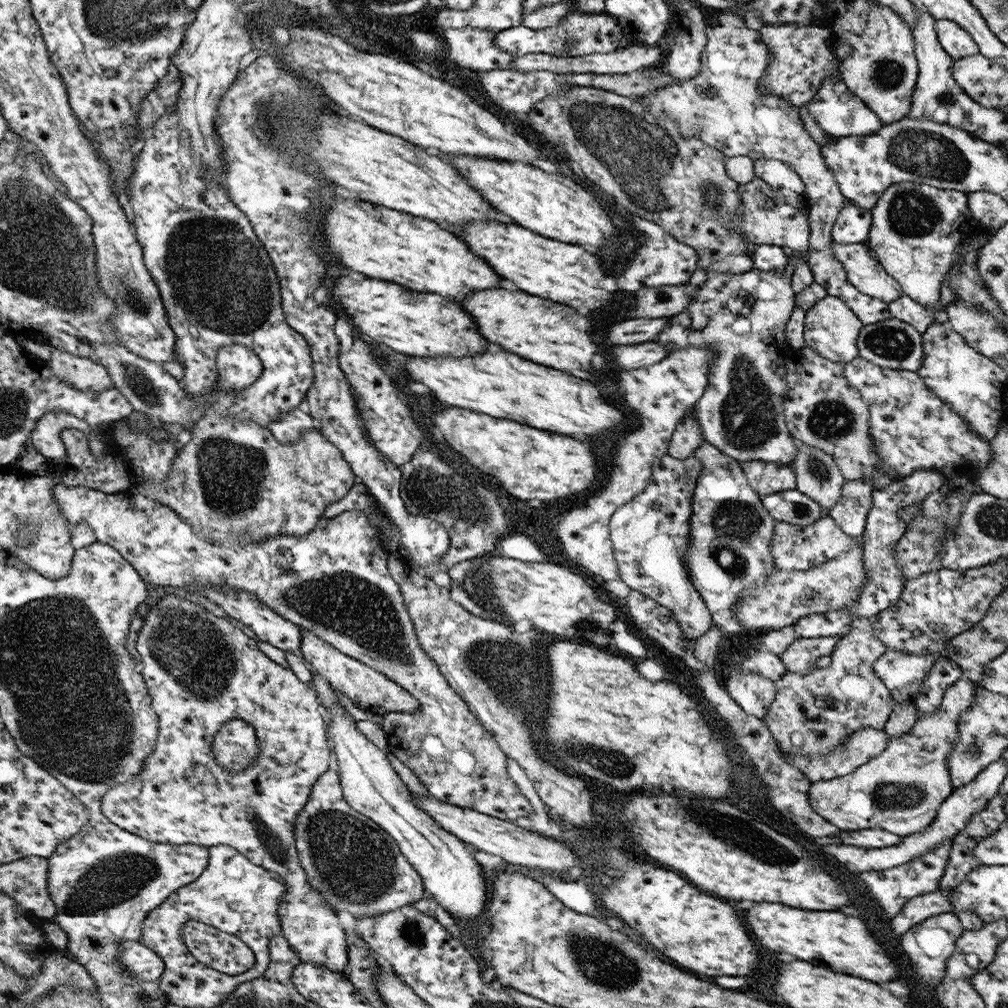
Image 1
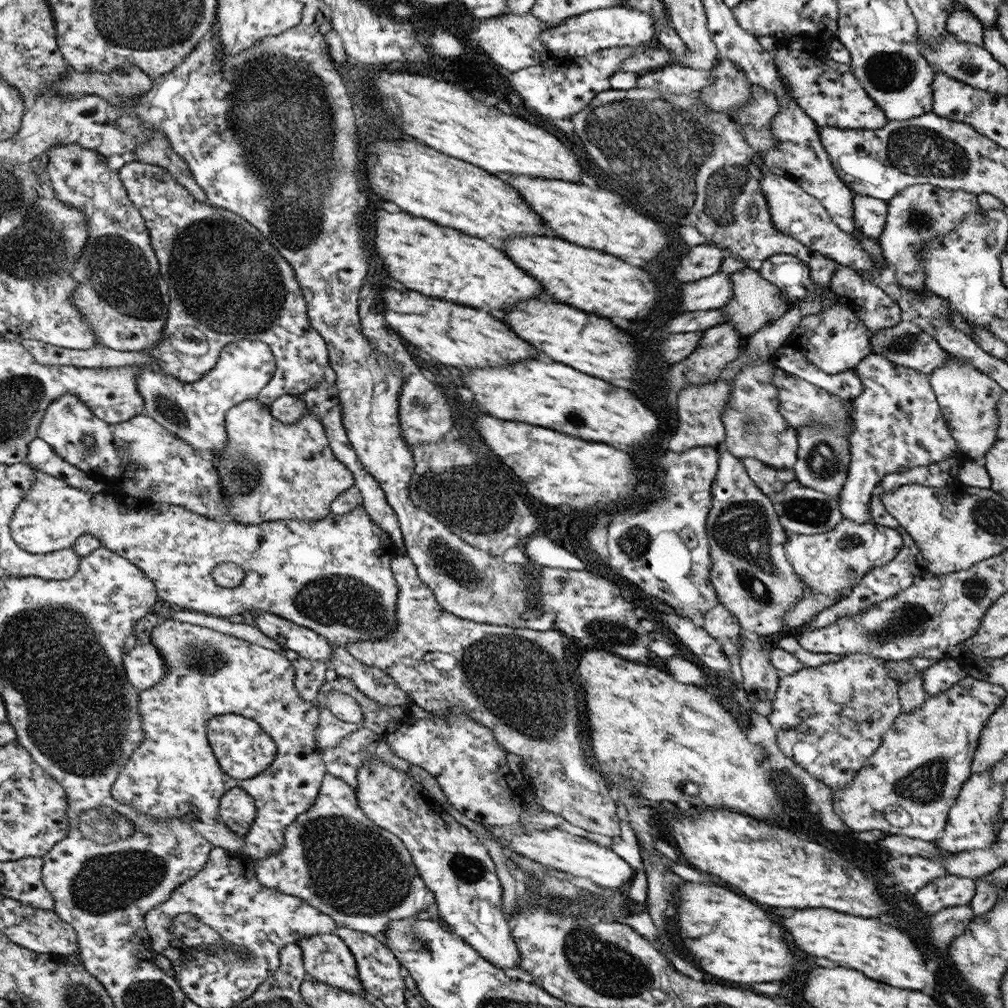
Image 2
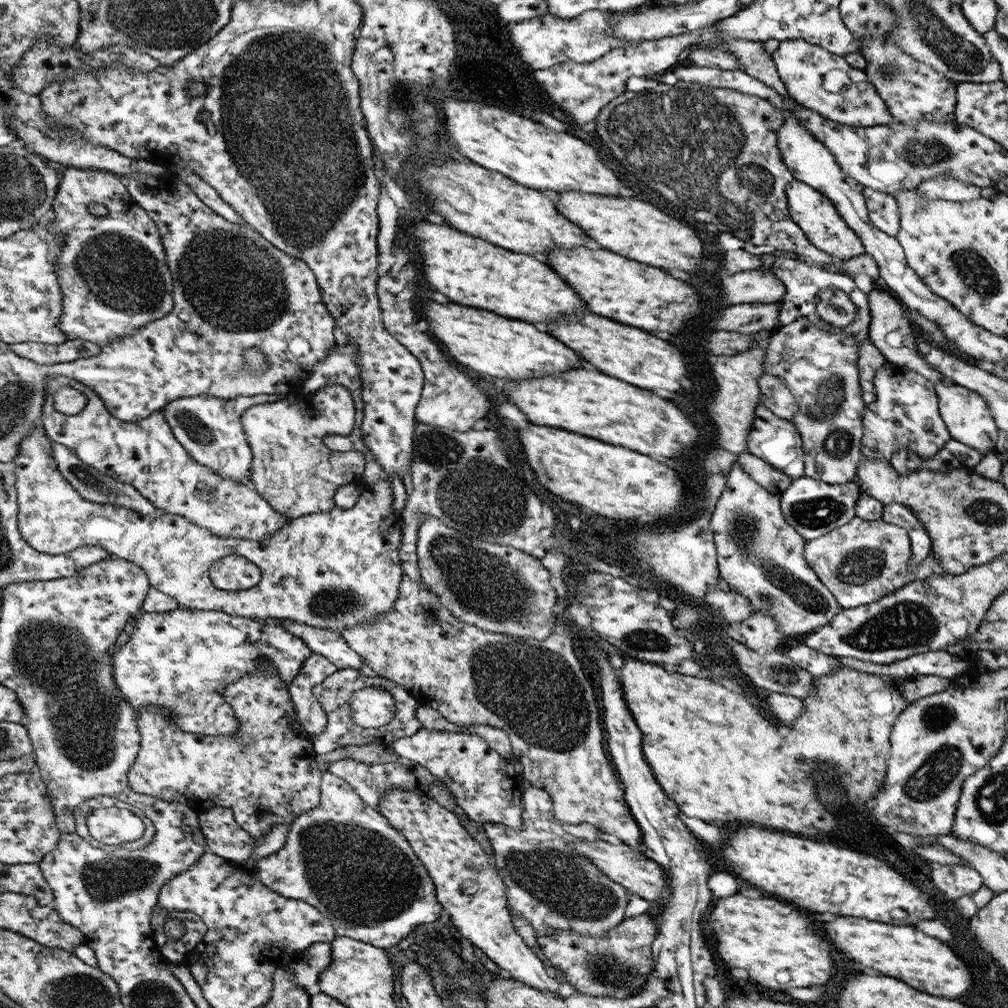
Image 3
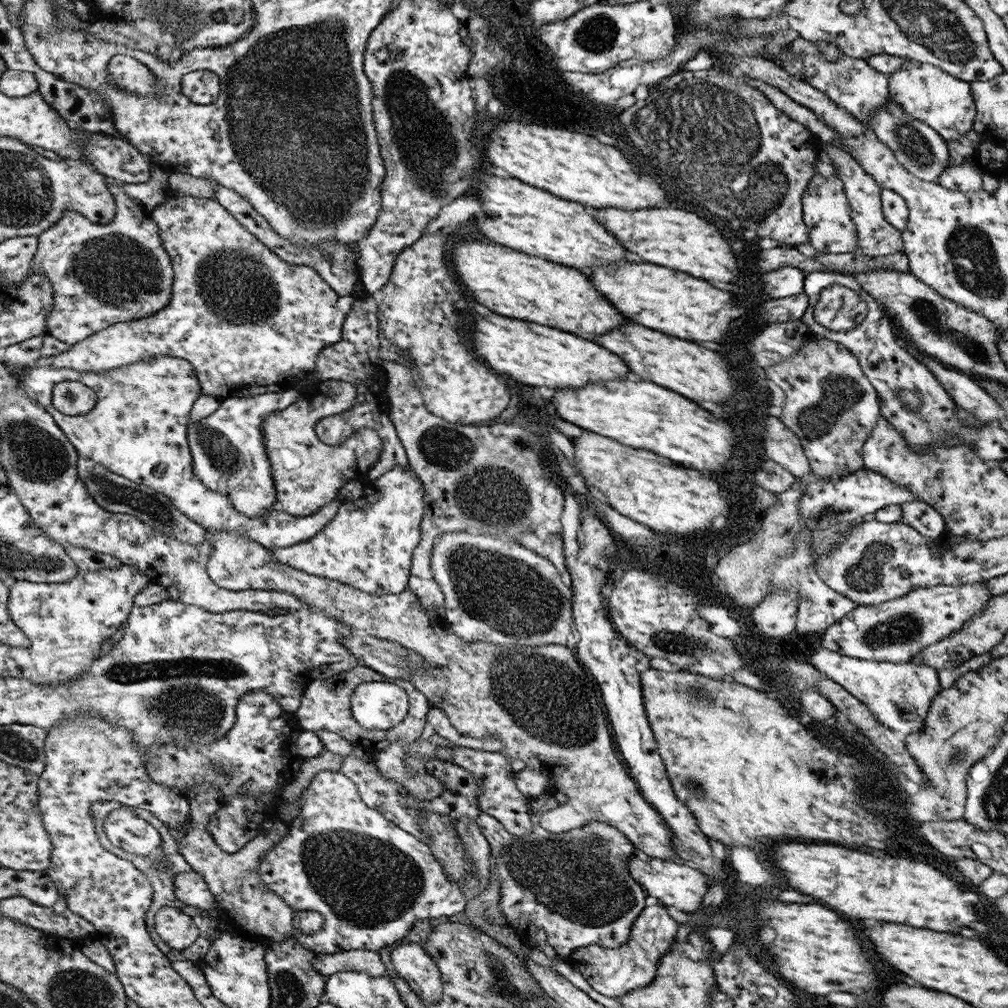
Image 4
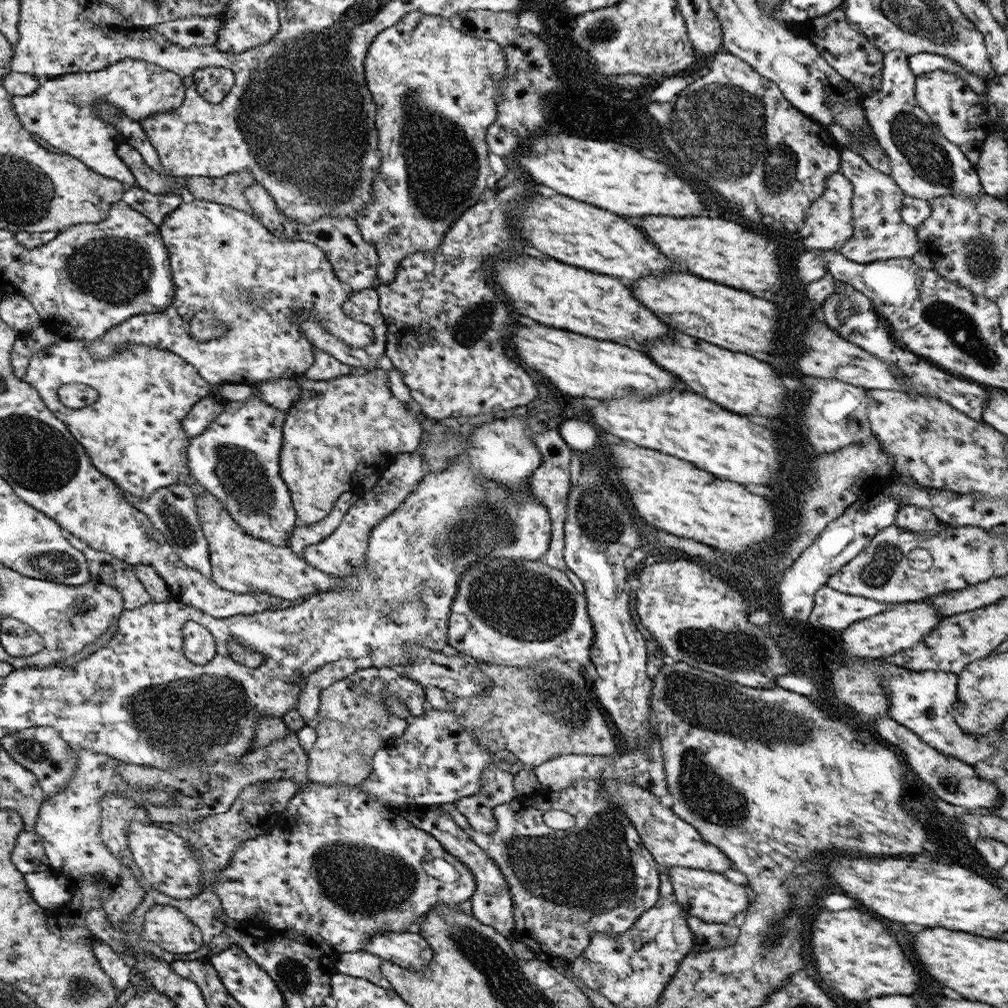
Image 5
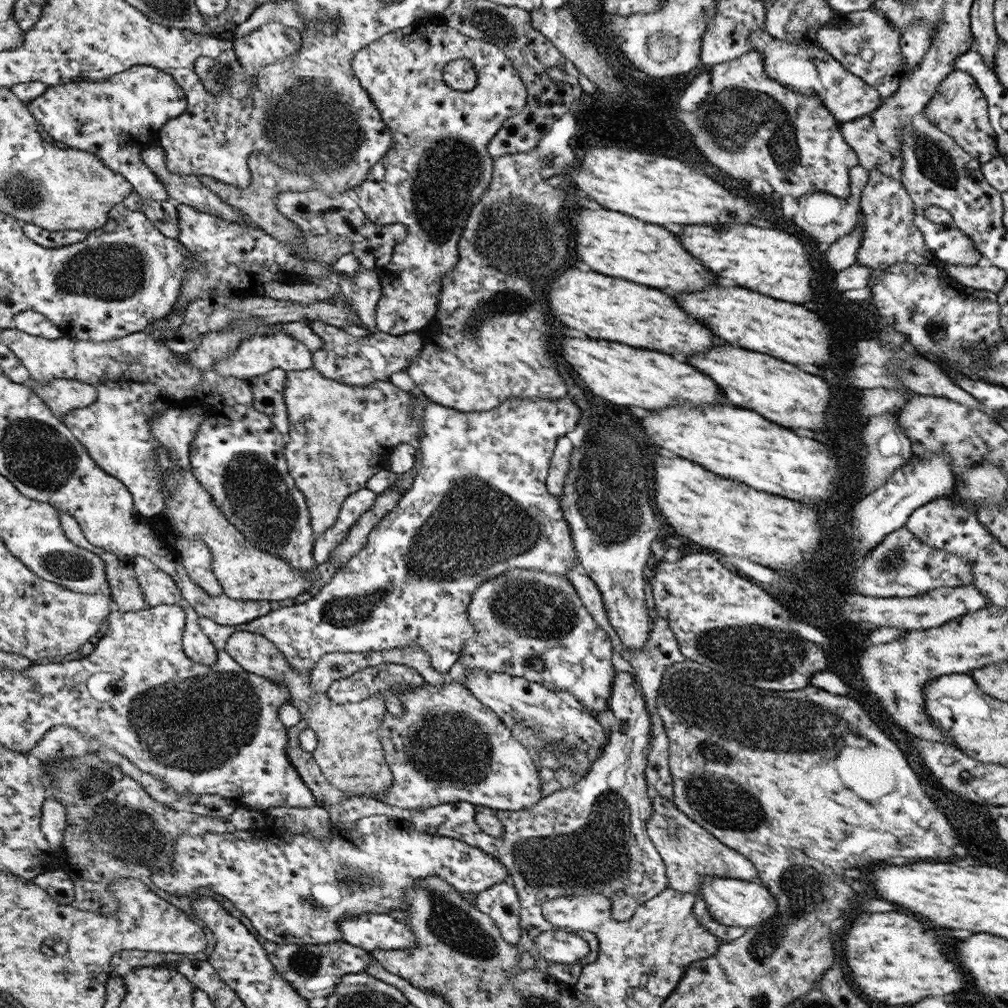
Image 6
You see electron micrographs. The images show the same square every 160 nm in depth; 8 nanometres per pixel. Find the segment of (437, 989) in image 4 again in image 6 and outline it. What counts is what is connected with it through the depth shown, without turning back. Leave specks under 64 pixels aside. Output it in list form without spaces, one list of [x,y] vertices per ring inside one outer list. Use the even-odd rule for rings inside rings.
[[[361,914],[361,916],[349,916],[340,924],[343,940],[352,946],[363,948],[372,953],[377,949],[391,950],[415,948],[417,936],[407,924],[396,921],[388,914]]]

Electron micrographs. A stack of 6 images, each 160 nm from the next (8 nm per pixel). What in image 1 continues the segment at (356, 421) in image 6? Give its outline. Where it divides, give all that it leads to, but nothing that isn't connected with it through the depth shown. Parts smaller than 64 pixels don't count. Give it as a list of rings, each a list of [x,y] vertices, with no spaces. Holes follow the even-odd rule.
[[[208,410],[206,414],[202,415],[201,418],[195,422],[195,425],[191,426],[189,431],[191,434],[191,440],[187,444],[178,448],[176,456],[173,458],[172,464],[170,465],[170,474],[168,474],[168,480],[163,482],[163,487],[161,489],[159,489],[159,486],[156,483],[153,484],[152,481],[150,481],[148,485],[144,484],[144,486],[151,486],[150,490],[144,491],[144,495],[152,498],[156,502],[160,502],[161,504],[169,506],[172,510],[175,510],[176,514],[178,514],[180,518],[183,518],[192,527],[192,530],[195,530],[196,534],[199,534],[199,536],[205,536],[205,538],[209,538],[209,540],[212,542],[217,542],[217,544],[221,544],[221,542],[235,542],[235,540],[245,540],[245,536],[249,536],[249,540],[259,540],[259,538],[266,540],[267,538],[272,538],[273,536],[302,536],[303,534],[311,532],[311,530],[319,524],[319,521],[322,520],[325,510],[330,506],[334,507],[334,504],[336,504],[338,501],[342,501],[343,498],[346,497],[346,494],[348,494],[348,490],[353,488],[352,484],[354,484],[355,472],[350,470],[348,461],[347,459],[343,458],[343,453],[339,447],[334,446],[331,442],[328,442],[328,439],[324,438],[324,435],[319,433],[317,427],[312,427],[310,430],[307,430],[296,442],[287,442],[284,444],[283,442],[279,442],[279,439],[276,439],[275,435],[272,434],[268,428],[262,428],[259,424],[256,424],[251,420],[237,420],[234,414],[233,416],[222,416],[217,412]]]

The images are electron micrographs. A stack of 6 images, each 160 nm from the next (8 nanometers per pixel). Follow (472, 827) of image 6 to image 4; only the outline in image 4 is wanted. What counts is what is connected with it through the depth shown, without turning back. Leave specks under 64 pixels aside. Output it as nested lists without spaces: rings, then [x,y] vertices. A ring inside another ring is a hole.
[[[554,788],[540,796],[527,799],[527,811],[533,822],[532,832],[523,836],[510,834],[504,823],[480,812],[475,821],[481,833],[491,846],[496,859],[495,877],[500,882],[501,898],[499,905],[507,921],[515,929],[516,936],[524,946],[534,949],[536,944],[552,946],[556,954],[564,959],[570,958],[579,946],[599,944],[603,947],[618,948],[626,944],[632,925],[642,912],[647,891],[629,873],[627,860],[632,856],[635,846],[627,835],[607,822],[592,821],[580,828],[565,833],[550,833],[539,825],[540,816],[550,808],[565,801],[565,796]]]

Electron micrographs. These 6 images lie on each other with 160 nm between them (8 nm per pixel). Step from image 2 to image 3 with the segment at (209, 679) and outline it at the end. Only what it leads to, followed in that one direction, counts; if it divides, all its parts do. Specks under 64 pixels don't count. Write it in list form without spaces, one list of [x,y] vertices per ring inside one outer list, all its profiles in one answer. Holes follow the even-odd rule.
[[[268,659],[262,661],[257,668],[256,674],[244,674],[244,678],[241,677],[236,680],[236,682],[228,684],[228,686],[222,690],[222,696],[224,696],[224,701],[232,707],[232,711],[235,712],[235,716],[240,723],[239,731],[230,737],[188,734],[188,731],[179,729],[177,724],[173,723],[170,717],[166,716],[166,714],[162,714],[160,708],[140,710],[140,714],[137,714],[137,718],[140,735],[142,736],[142,748],[139,750],[138,756],[135,758],[135,764],[131,766],[127,778],[130,780],[131,789],[135,790],[138,794],[147,794],[148,796],[153,796],[158,800],[165,800],[166,802],[186,804],[199,816],[218,806],[230,808],[238,826],[243,828],[248,834],[251,834],[253,839],[258,840],[265,836],[265,834],[271,832],[273,826],[277,826],[277,824],[291,824],[291,822],[298,819],[300,815],[304,815],[304,813],[308,813],[308,811],[318,807],[321,801],[323,774],[320,772],[315,759],[316,753],[311,735],[308,734],[309,732],[303,727],[303,723],[299,721],[299,717],[295,711],[294,700],[289,693],[289,688],[284,684],[284,678],[278,676],[277,668],[273,665],[273,662],[270,662]]]

